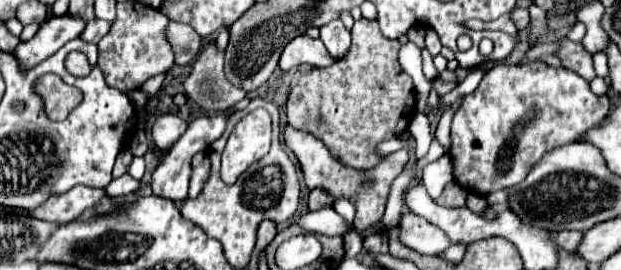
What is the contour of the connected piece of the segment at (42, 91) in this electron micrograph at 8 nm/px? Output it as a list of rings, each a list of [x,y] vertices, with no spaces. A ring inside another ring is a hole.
[[[44,74],[36,80],[34,86],[36,94],[44,102],[44,110],[52,114],[68,114],[74,106],[82,102],[80,90],[62,90],[62,88],[50,88],[50,74]]]

